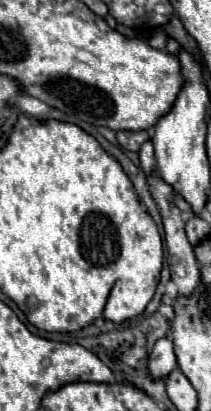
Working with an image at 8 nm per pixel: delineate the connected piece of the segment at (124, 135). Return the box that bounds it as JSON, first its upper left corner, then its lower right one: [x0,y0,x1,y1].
[116,130,150,152]

